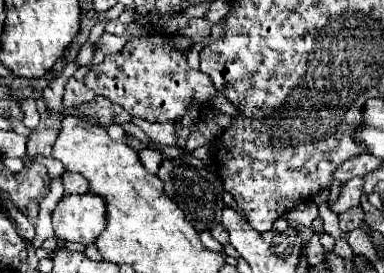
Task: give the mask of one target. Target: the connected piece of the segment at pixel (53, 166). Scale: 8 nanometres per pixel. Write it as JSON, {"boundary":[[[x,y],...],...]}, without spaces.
{"boundary":[[[38,157],[38,161],[48,169],[48,177],[50,177],[50,179],[56,179],[56,177],[60,177],[60,175],[64,173],[64,165],[62,165],[58,159],[52,159],[52,157],[48,157],[48,159]]]}

